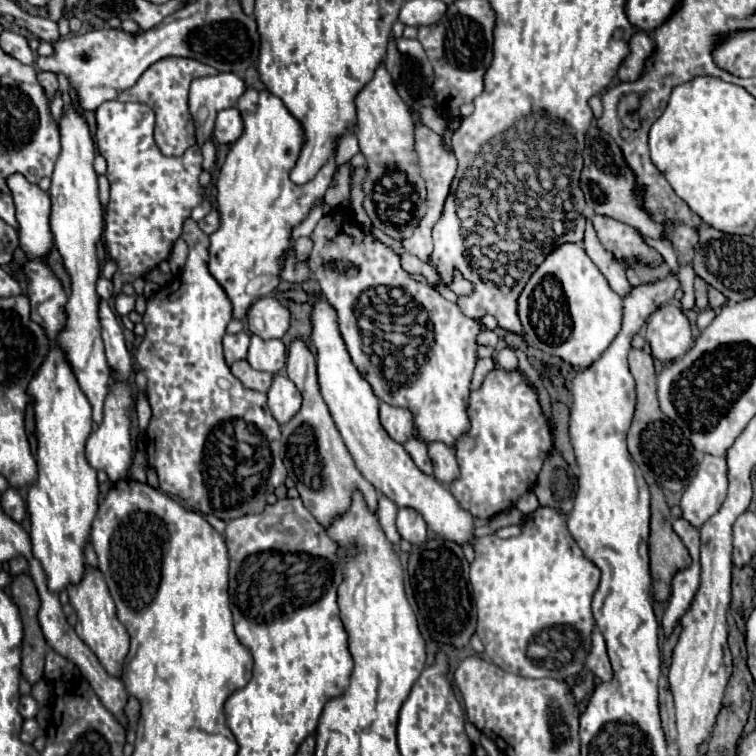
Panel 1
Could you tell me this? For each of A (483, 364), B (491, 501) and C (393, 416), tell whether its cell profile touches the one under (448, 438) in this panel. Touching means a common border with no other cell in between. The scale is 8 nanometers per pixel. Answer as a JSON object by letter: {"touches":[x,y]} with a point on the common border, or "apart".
{"A":{"touches":[472,374]},"B":{"touches":[468,418]},"C":{"touches":[403,408]}}

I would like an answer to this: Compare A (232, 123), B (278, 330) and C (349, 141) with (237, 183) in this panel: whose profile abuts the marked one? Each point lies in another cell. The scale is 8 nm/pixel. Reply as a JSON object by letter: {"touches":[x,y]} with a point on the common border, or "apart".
{"A":{"touches":[242,125]},"B":{"touches":[254,301]},"C":{"touches":[335,159]}}

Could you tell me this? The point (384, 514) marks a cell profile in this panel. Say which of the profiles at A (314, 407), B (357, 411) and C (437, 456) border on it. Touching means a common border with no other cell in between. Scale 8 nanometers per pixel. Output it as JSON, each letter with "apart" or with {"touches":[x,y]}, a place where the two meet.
{"A":{"touches":[377,502]},"B":{"touches":[389,498]},"C":"apart"}

